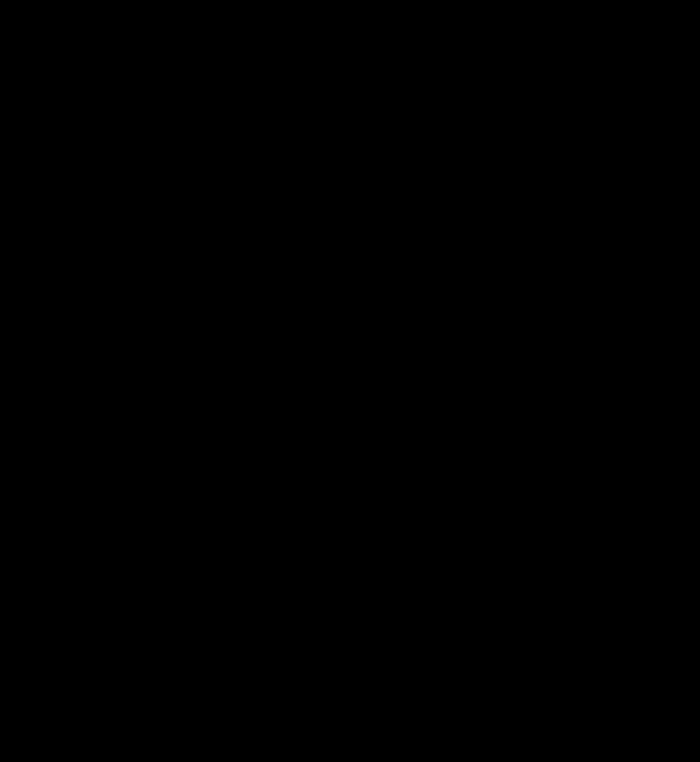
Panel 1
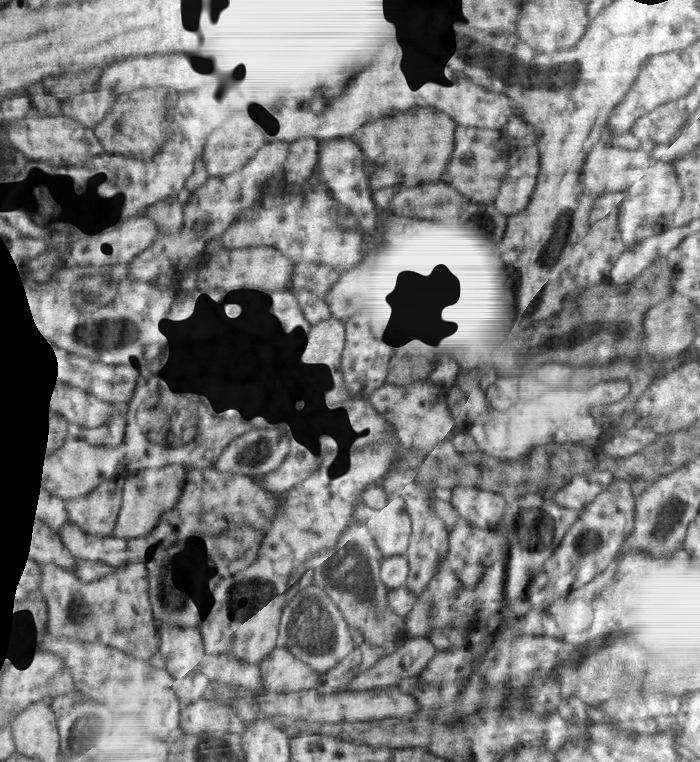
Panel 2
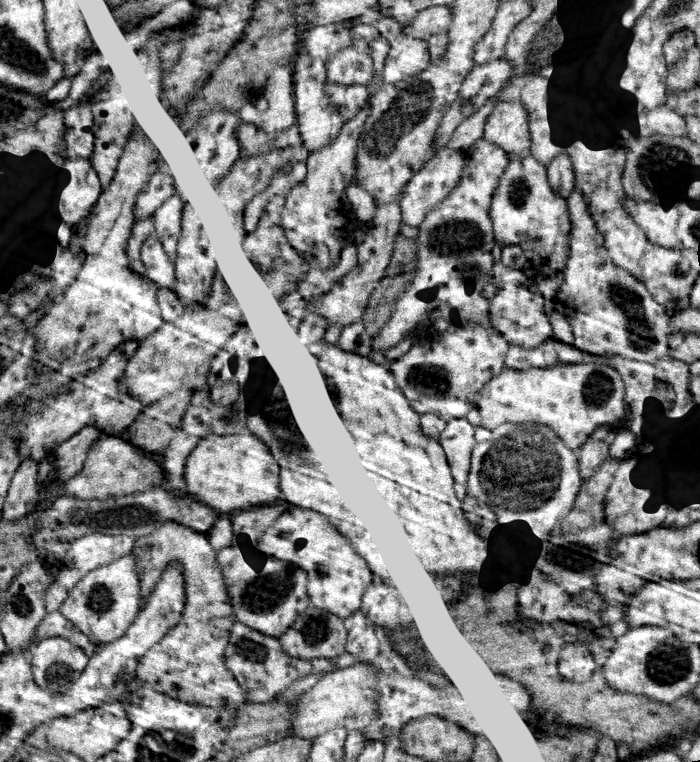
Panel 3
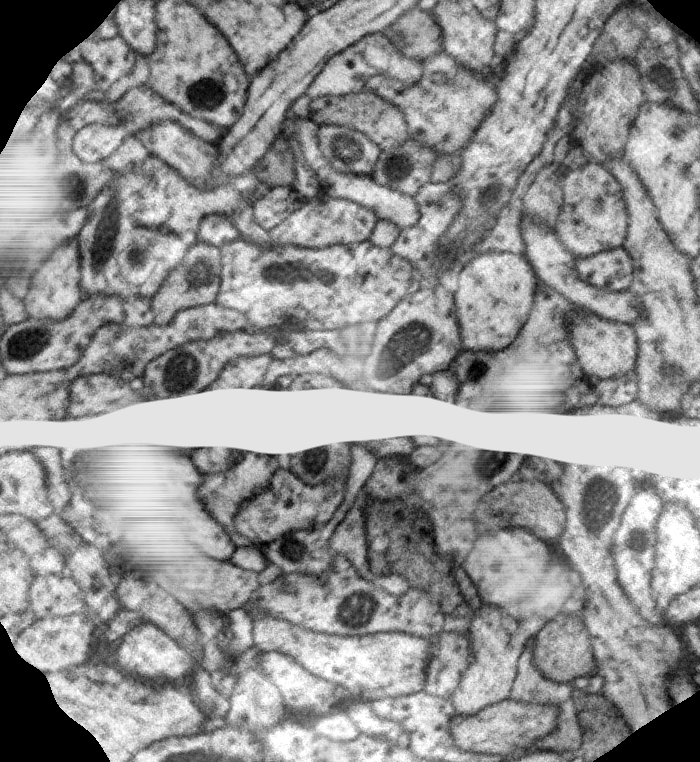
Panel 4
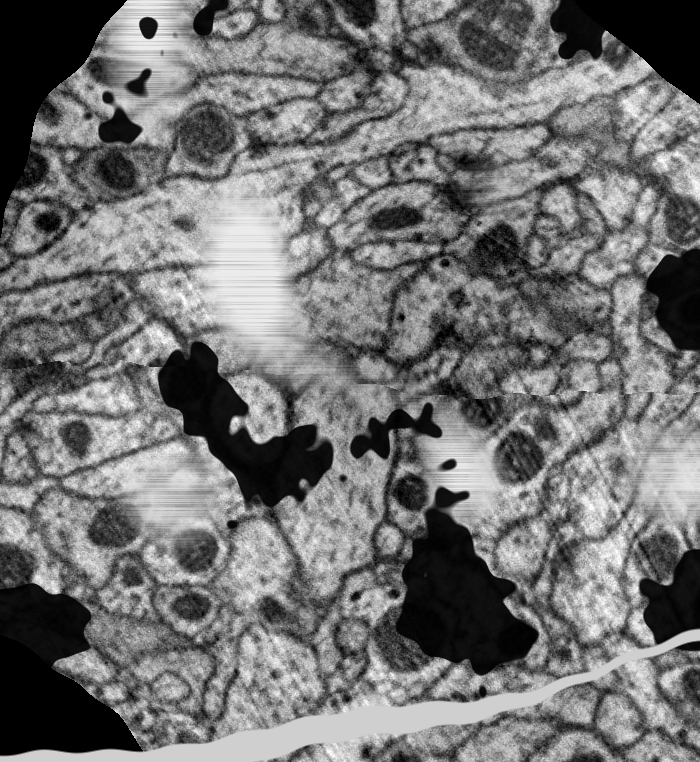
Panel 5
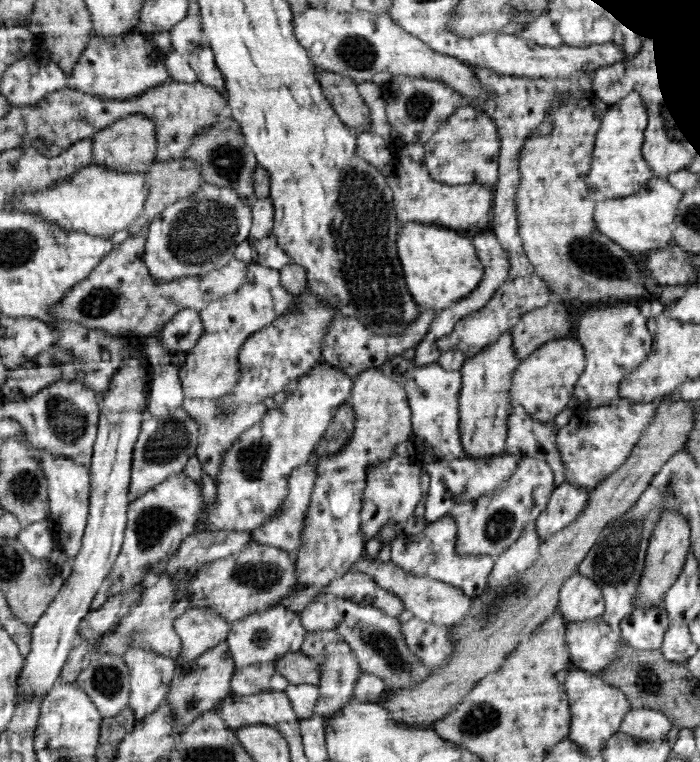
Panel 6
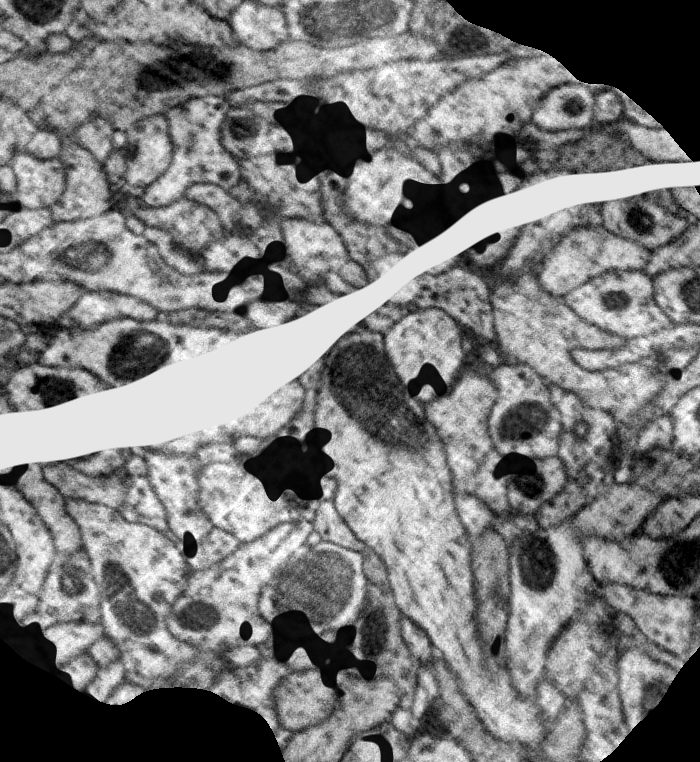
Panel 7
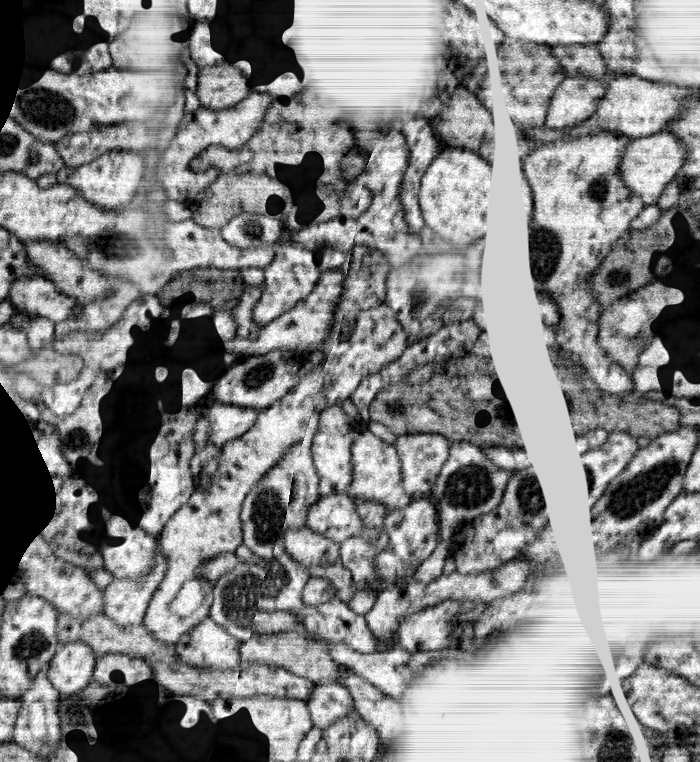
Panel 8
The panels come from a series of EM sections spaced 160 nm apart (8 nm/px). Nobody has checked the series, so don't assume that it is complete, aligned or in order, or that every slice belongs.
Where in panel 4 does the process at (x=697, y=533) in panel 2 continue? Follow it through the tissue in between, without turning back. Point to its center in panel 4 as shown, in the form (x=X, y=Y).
(x=427, y=720)

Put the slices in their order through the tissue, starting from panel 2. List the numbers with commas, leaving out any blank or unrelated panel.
2, 8, 4, 6, 7, 3, 5

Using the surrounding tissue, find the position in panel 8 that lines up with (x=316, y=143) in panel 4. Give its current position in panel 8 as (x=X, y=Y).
(x=224, y=244)

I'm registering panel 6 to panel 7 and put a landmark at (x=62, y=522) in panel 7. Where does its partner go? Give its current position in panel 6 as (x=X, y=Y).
(x=97, y=458)

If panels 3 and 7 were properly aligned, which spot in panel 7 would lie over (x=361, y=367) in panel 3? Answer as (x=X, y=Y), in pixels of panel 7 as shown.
(x=313, y=395)

